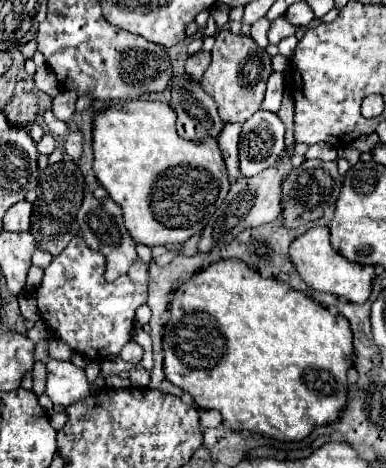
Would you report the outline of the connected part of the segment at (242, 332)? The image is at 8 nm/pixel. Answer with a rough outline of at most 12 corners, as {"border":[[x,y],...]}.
{"border":[[219,260],[173,290],[165,378],[237,432],[347,402],[353,334]]}

